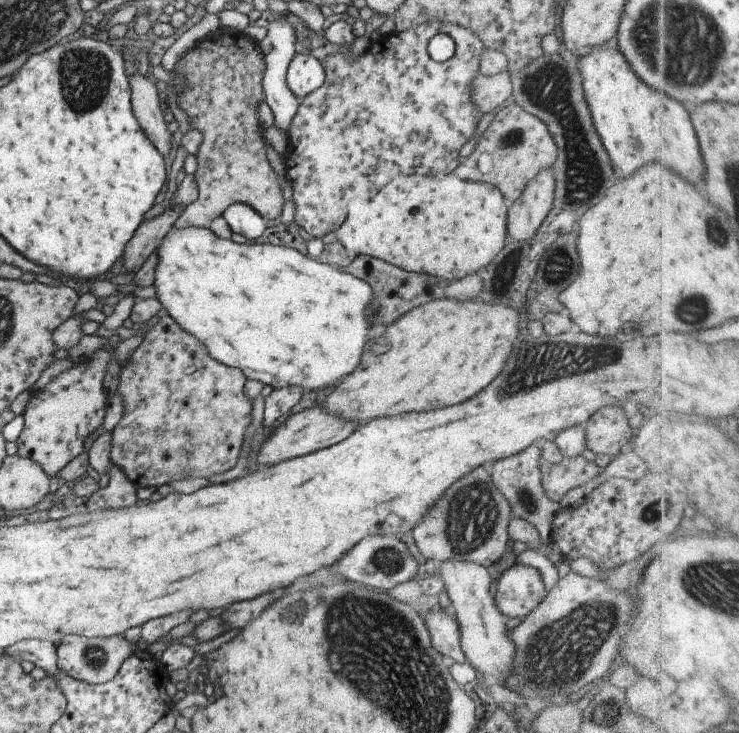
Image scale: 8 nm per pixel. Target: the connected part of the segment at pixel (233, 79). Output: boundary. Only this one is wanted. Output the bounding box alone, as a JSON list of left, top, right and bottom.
[172,28,283,227]

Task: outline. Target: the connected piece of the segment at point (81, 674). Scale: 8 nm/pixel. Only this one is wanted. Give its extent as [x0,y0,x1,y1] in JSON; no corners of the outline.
[56,634,135,685]

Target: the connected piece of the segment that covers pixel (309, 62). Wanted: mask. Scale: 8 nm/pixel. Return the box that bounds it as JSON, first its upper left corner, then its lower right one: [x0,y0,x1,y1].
[286,54,324,99]

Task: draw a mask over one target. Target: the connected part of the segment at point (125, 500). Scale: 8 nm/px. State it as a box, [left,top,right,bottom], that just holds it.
[84,464,139,511]

